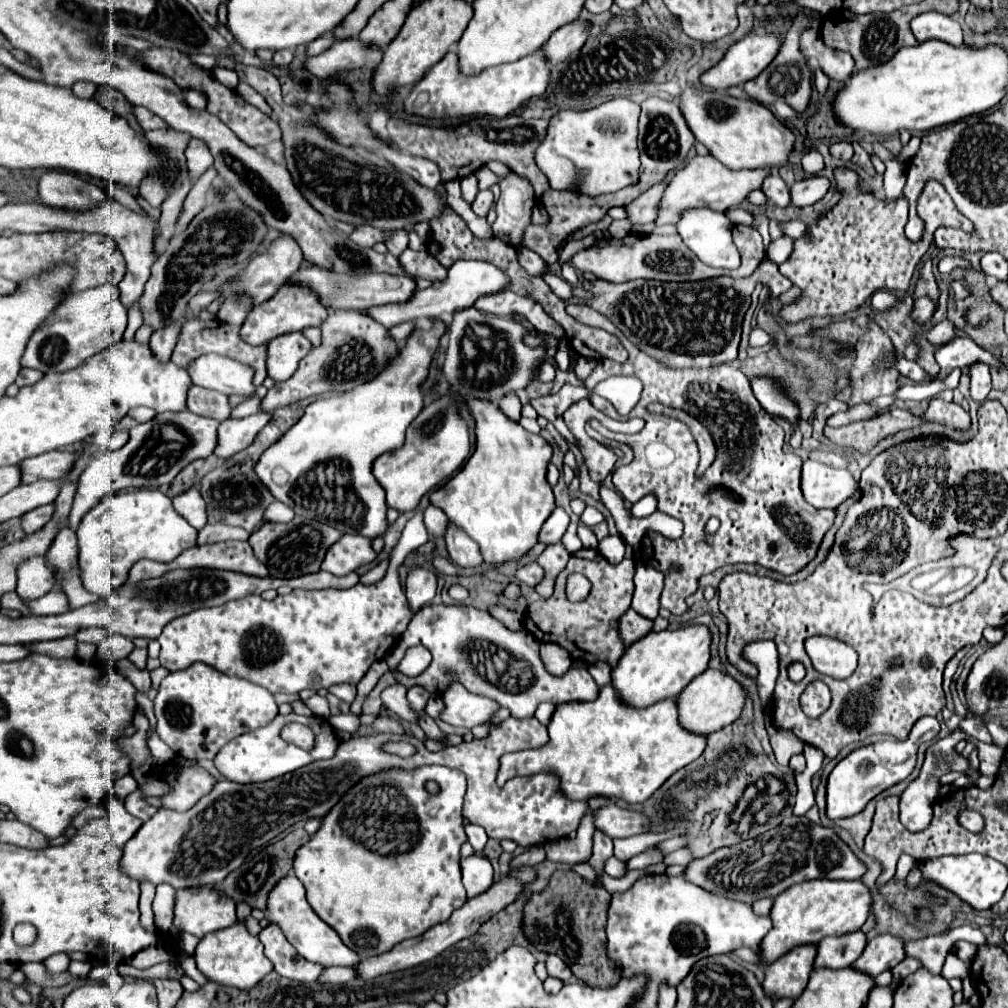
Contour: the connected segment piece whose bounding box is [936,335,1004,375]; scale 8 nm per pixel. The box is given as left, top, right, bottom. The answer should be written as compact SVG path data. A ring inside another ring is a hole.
M958 335L956 339L952 339L950 343L942 345L938 351L936 351L936 361L940 363L942 367L942 373L950 373L954 367L962 367L962 369L968 369L976 363L984 363L996 371L1002 371L1004 369L1004 363L992 355L990 351L978 347L968 335Z

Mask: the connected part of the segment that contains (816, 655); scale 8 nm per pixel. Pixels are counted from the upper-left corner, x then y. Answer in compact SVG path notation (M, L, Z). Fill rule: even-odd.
M810 637L806 641L806 653L822 675L833 678L849 677L858 664L854 649L832 637Z

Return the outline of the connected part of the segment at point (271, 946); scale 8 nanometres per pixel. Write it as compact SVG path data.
M270 923L266 929L262 929L258 939L264 945L266 957L272 961L274 971L286 979L316 981L320 977L320 973L324 971L320 965L310 963L304 957L300 957L296 953L296 949L288 943L288 939L282 935L280 927L276 927L274 923Z

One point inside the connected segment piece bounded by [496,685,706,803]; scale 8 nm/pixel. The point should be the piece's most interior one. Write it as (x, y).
(599, 749)

